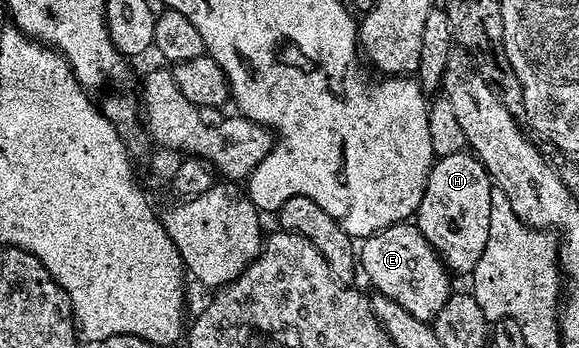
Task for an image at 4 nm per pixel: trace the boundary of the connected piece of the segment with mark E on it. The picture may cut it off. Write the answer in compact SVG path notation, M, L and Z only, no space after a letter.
M418 223L394 224L366 237L358 245L357 264L362 275L363 272L367 275L368 282L387 299L384 301L396 308L403 308L413 314L413 318L434 321L441 306L445 306L449 292L449 269L425 234L421 234Z

